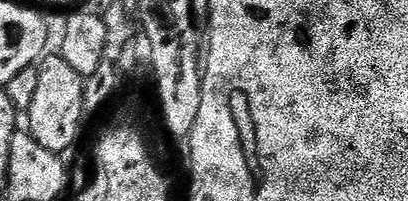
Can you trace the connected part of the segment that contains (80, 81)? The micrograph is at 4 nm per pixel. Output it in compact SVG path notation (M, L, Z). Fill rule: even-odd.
M62 55L44 56L37 65L37 92L33 94L33 103L25 111L25 125L45 147L45 151L66 154L66 149L79 137L79 128L83 125L83 111L85 112L85 79L69 63L65 63Z

